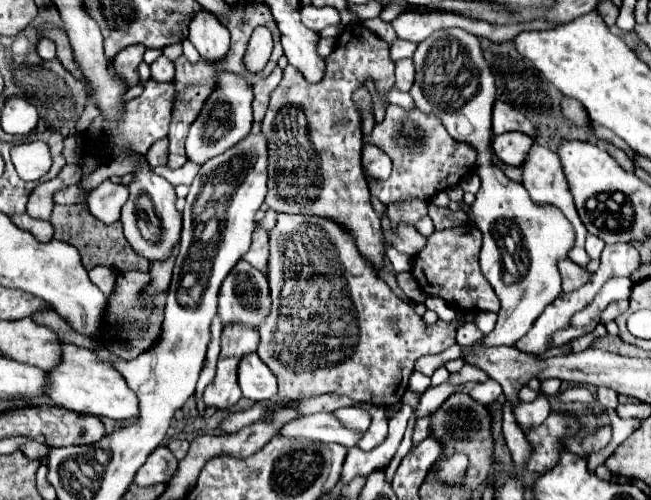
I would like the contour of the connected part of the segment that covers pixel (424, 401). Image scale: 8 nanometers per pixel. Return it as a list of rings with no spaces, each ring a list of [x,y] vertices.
[[[444,382],[440,386],[430,386],[422,396],[420,396],[420,402],[418,402],[418,408],[414,410],[416,418],[424,418],[428,414],[432,414],[450,394],[454,394],[458,390],[458,386],[450,384],[450,382]]]

